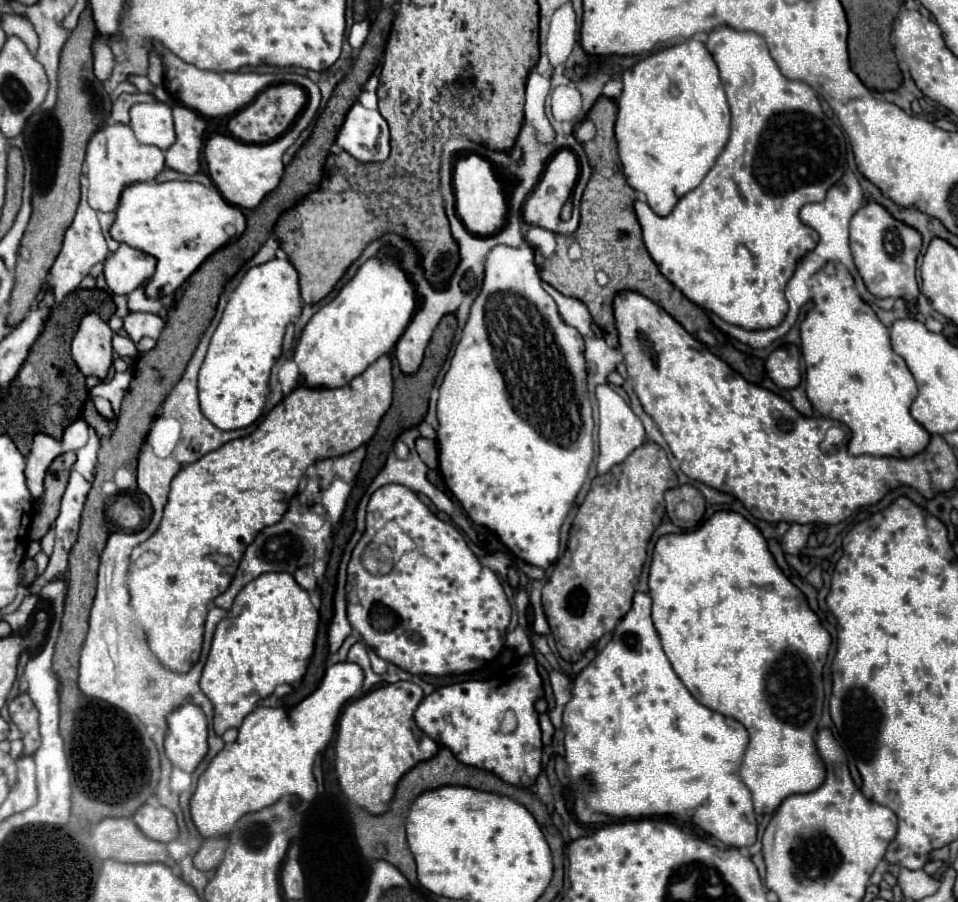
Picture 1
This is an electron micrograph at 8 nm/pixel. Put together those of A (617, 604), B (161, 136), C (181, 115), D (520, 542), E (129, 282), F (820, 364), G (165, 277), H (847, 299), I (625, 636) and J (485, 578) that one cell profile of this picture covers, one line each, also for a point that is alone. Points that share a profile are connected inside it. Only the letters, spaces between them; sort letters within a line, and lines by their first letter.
A
B
C
D
E
F H
G
I
J

